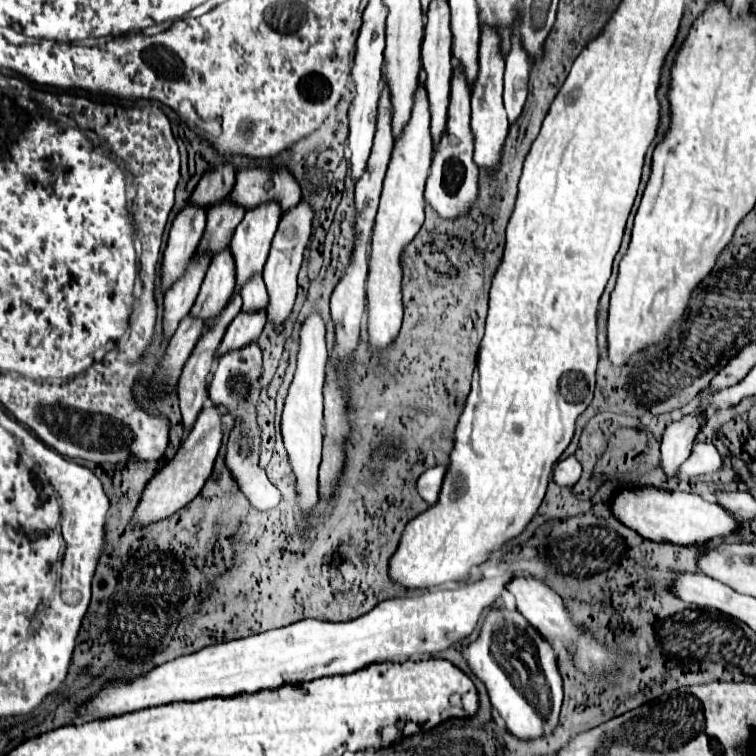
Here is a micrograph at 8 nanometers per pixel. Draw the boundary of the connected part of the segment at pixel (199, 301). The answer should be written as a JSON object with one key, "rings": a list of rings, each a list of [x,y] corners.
{"rings":[[[224,246],[212,256],[200,294],[192,306],[192,314],[200,316],[202,320],[212,318],[222,310],[232,292],[234,292],[234,256],[230,246]]]}

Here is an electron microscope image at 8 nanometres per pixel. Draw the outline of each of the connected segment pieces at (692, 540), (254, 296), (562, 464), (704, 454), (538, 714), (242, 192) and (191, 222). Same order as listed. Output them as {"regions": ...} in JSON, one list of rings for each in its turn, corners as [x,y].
{"regions":[[[[636,488],[620,490],[612,498],[614,514],[632,530],[654,542],[670,542],[678,546],[702,546],[716,538],[724,540],[742,530],[742,522],[736,520],[726,508],[716,502],[708,502],[698,494],[686,494],[666,488]]],[[[254,274],[254,278],[250,278],[250,282],[246,282],[246,286],[242,286],[240,290],[244,306],[242,310],[266,310],[268,306],[268,294],[266,294],[266,286],[262,280],[262,274]]],[[[570,456],[570,458],[560,460],[560,462],[556,464],[552,480],[554,480],[554,484],[558,484],[560,488],[572,488],[572,486],[578,482],[580,472],[582,472],[580,462],[578,462],[574,456]]],[[[696,444],[690,458],[682,464],[680,472],[686,476],[714,474],[724,468],[724,460],[714,444]]],[[[490,610],[478,640],[464,648],[464,658],[472,672],[486,684],[494,710],[498,710],[506,728],[516,738],[536,740],[556,730],[562,706],[562,678],[556,666],[556,654],[518,610]]],[[[252,166],[236,174],[232,196],[244,208],[254,208],[260,202],[274,200],[286,212],[288,208],[300,202],[302,190],[288,166],[278,166],[278,168]]],[[[188,200],[172,222],[168,246],[164,250],[164,262],[162,262],[164,290],[168,290],[182,276],[188,258],[194,254],[204,234],[204,226],[206,226],[206,210],[202,210],[202,206],[190,206]]]]}

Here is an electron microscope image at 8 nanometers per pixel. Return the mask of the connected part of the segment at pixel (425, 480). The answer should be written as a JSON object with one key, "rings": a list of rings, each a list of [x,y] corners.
{"rings":[[[434,466],[434,468],[426,470],[426,472],[418,478],[418,482],[416,482],[416,490],[418,490],[420,498],[422,498],[428,506],[432,506],[432,504],[436,502],[436,498],[438,498],[444,472],[446,472],[446,468]]]}

